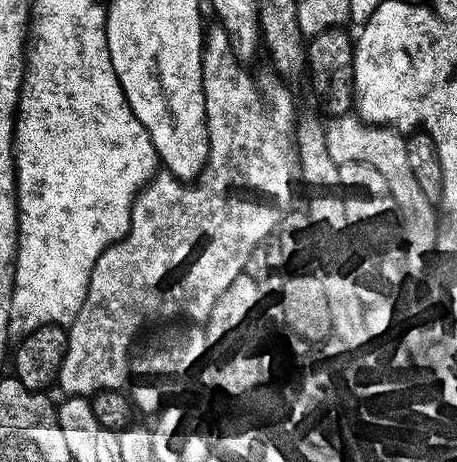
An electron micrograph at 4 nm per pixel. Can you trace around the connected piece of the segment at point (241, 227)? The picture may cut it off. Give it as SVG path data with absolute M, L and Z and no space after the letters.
M219 23L213 25L203 39L203 94L209 135L207 165L194 183L184 183L166 171L156 172L135 197L129 231L97 259L85 303L81 303L77 319L67 329L65 363L61 363L57 382L64 394L90 398L103 389L122 390L127 372L130 374L133 369L131 344L143 325L155 325L179 316L188 317L191 323L203 323L199 321L206 317L208 320L227 288L244 276L256 249L268 240L270 233L272 236L278 230L280 221L292 208L297 158L291 101L279 97L272 105L266 105L258 83L235 56L227 30Z

